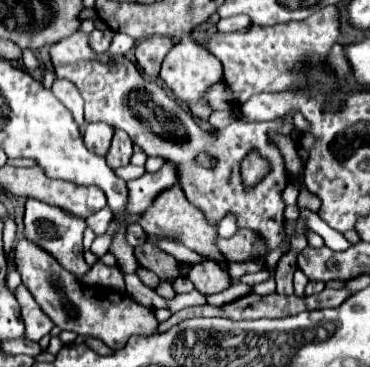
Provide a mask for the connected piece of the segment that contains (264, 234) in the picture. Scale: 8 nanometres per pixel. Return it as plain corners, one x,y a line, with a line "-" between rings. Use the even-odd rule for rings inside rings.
74,33
50,47
50,59
54,65
54,73
58,79
72,81
82,99
84,99
84,117
86,123
108,123
114,129
124,129
130,139
148,155
162,157
172,163
178,171
178,185
182,187
186,199
202,211
206,221
212,227
218,227
226,215
236,217
238,229
252,229
266,245
266,253
282,247
286,243
286,225
284,225
284,201
282,191
290,181
288,169
284,165
284,157
280,149
270,139
270,133
280,133
284,119
262,121
262,123
246,123
238,121
228,125
224,131
218,131
220,137
212,141
208,131
200,129
166,91
154,81
146,81
136,65
130,63
124,55
110,57
108,53
98,55
92,51
88,43
88,33
-
250,149
258,149
268,161
272,161
272,173
252,193
244,193
244,185
240,185
240,161
246,157
-
200,153
208,153
216,159
214,169
208,169
196,161

